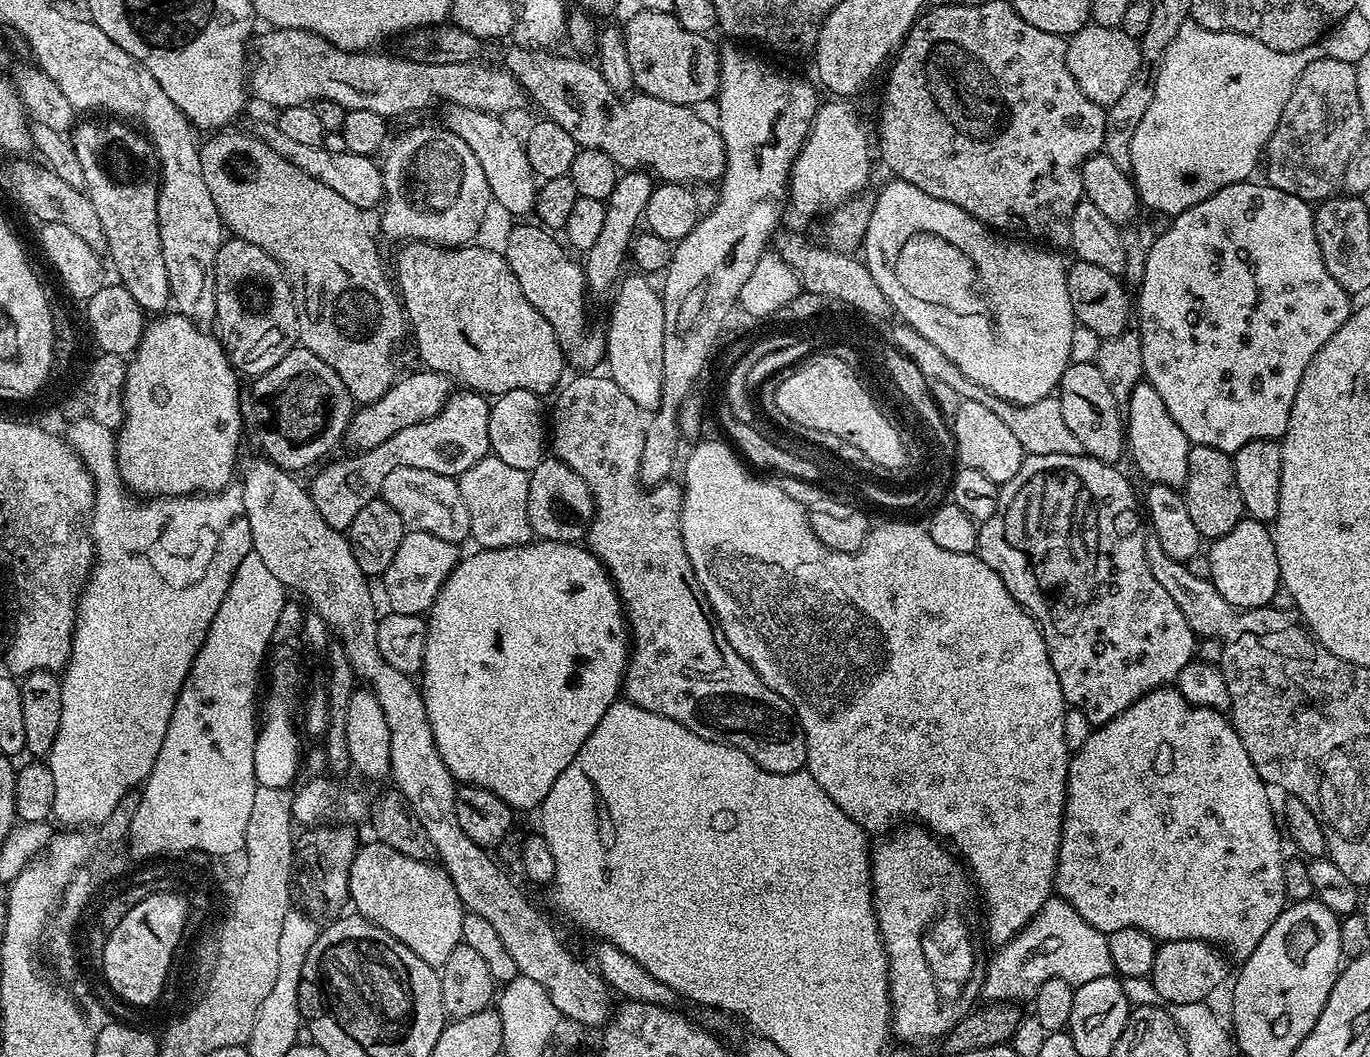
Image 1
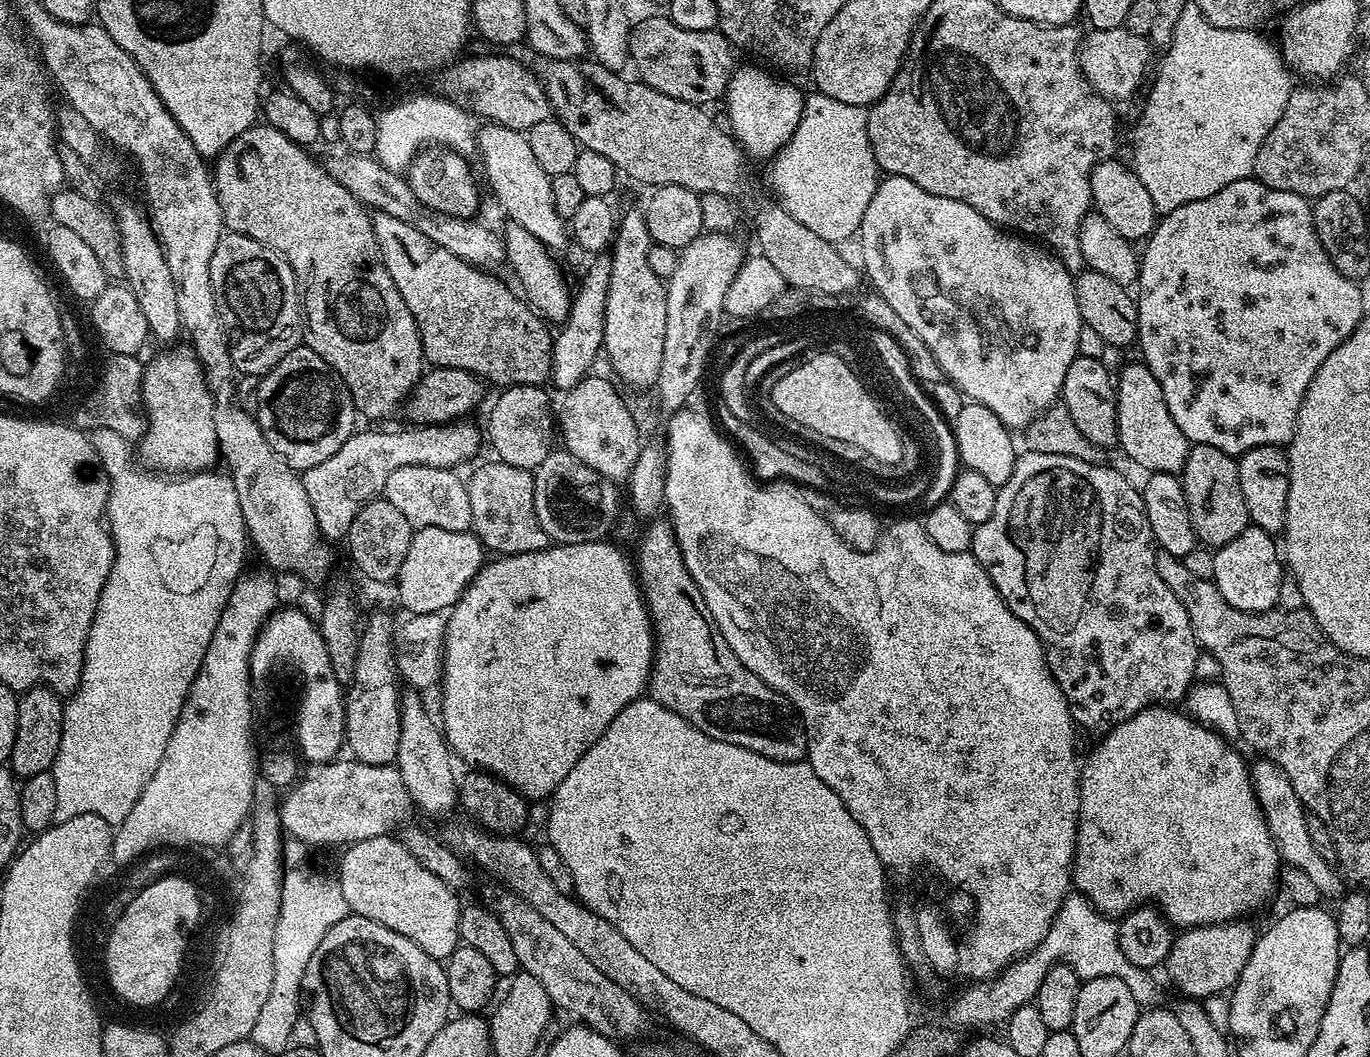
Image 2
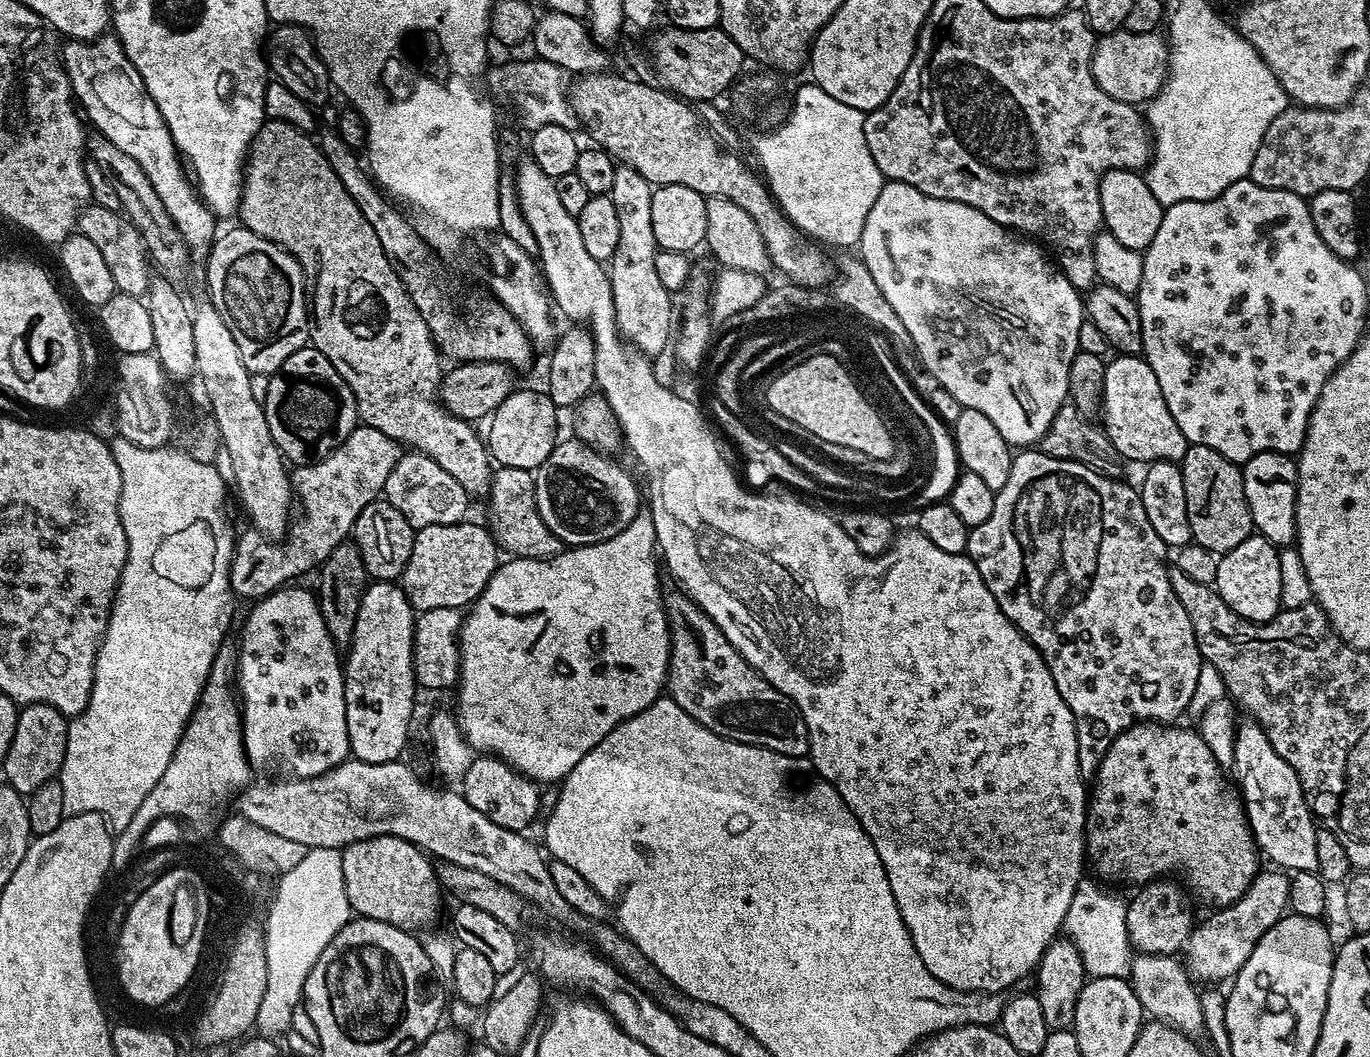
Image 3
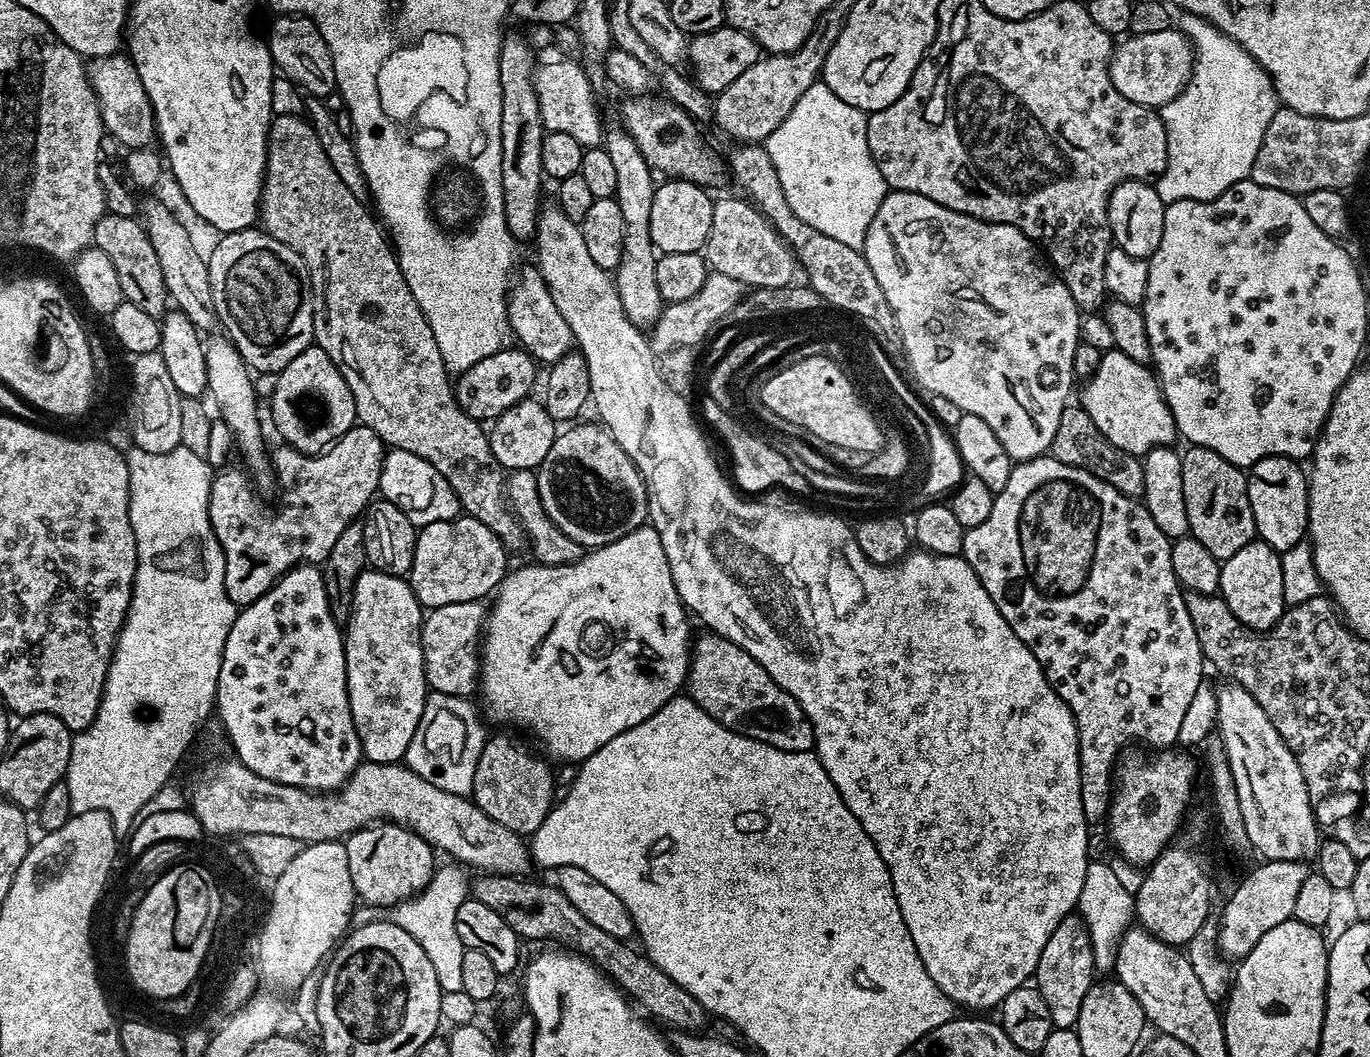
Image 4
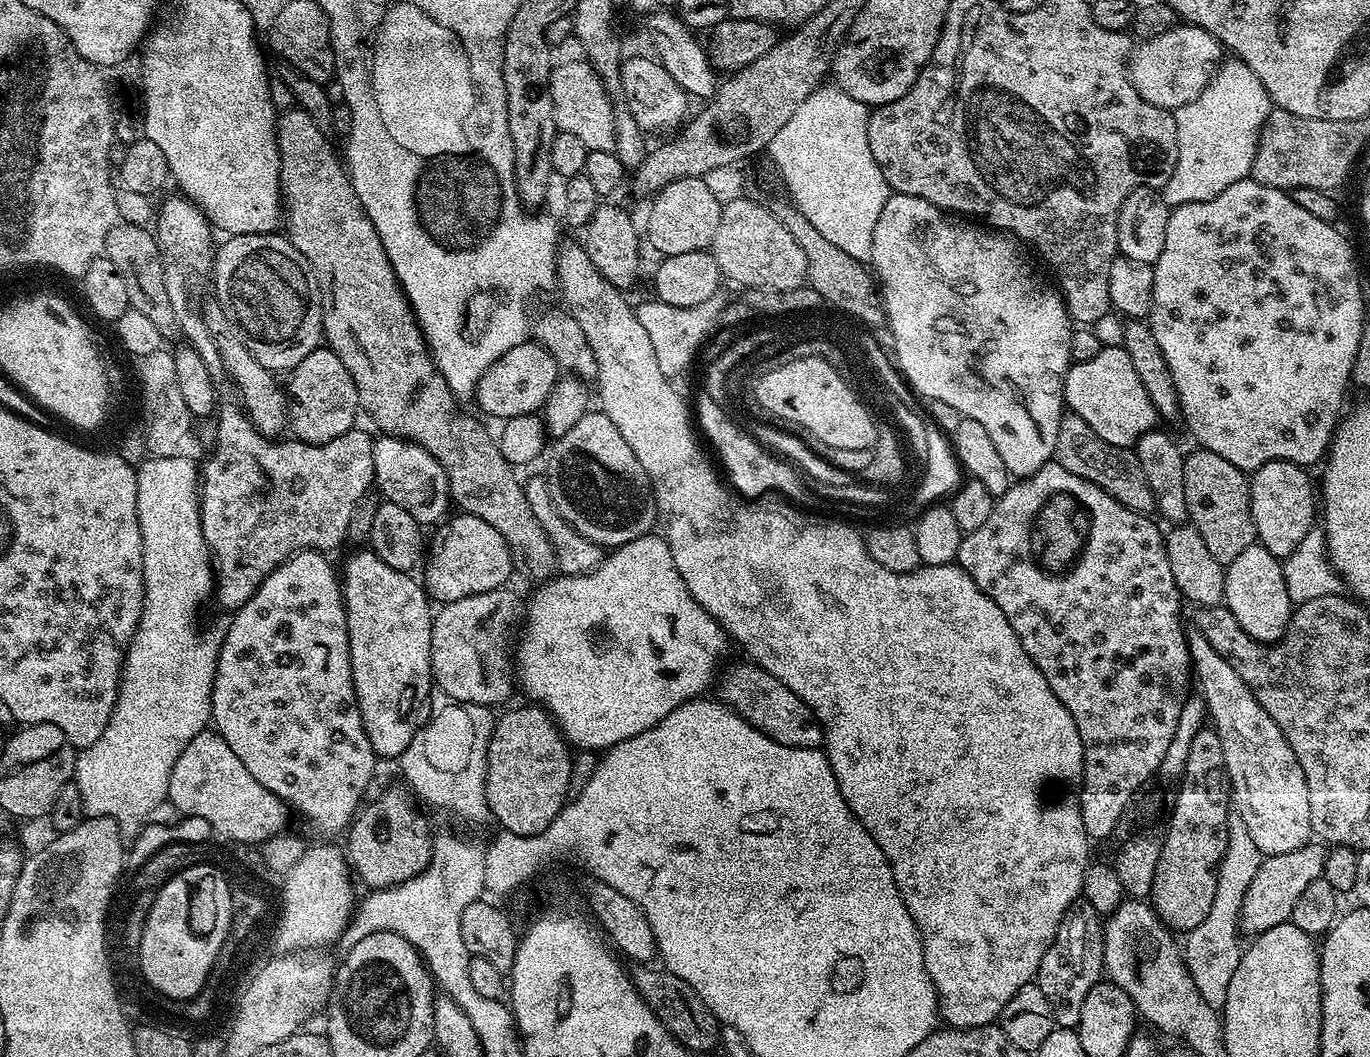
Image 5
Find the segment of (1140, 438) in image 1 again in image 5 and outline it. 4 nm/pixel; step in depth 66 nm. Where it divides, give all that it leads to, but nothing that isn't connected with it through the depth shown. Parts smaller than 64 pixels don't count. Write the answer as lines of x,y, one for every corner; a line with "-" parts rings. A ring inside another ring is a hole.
1123,346
1101,347
1094,358
1073,363
1064,379
1064,402
1067,411
1078,414
1098,438
1119,448
1132,448
1142,434
1158,424
1154,402
1150,402
1150,394
1146,394
1146,386

